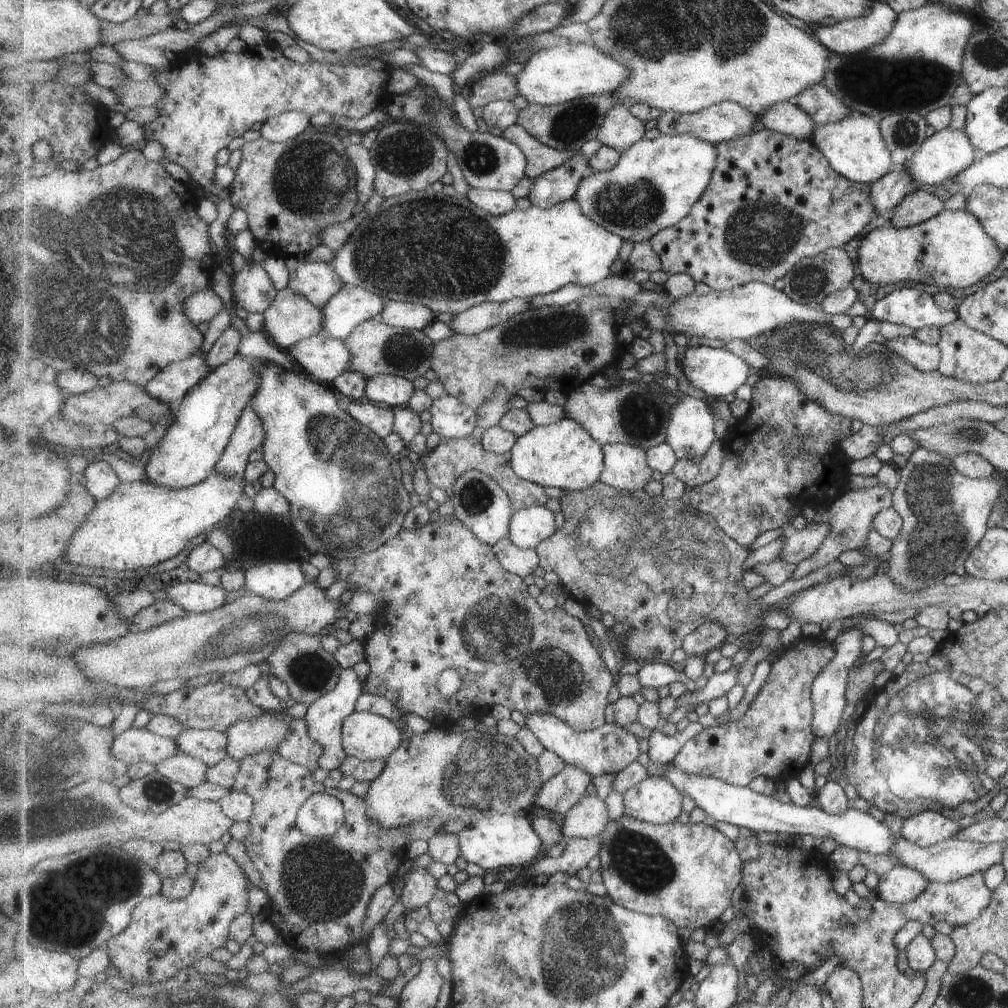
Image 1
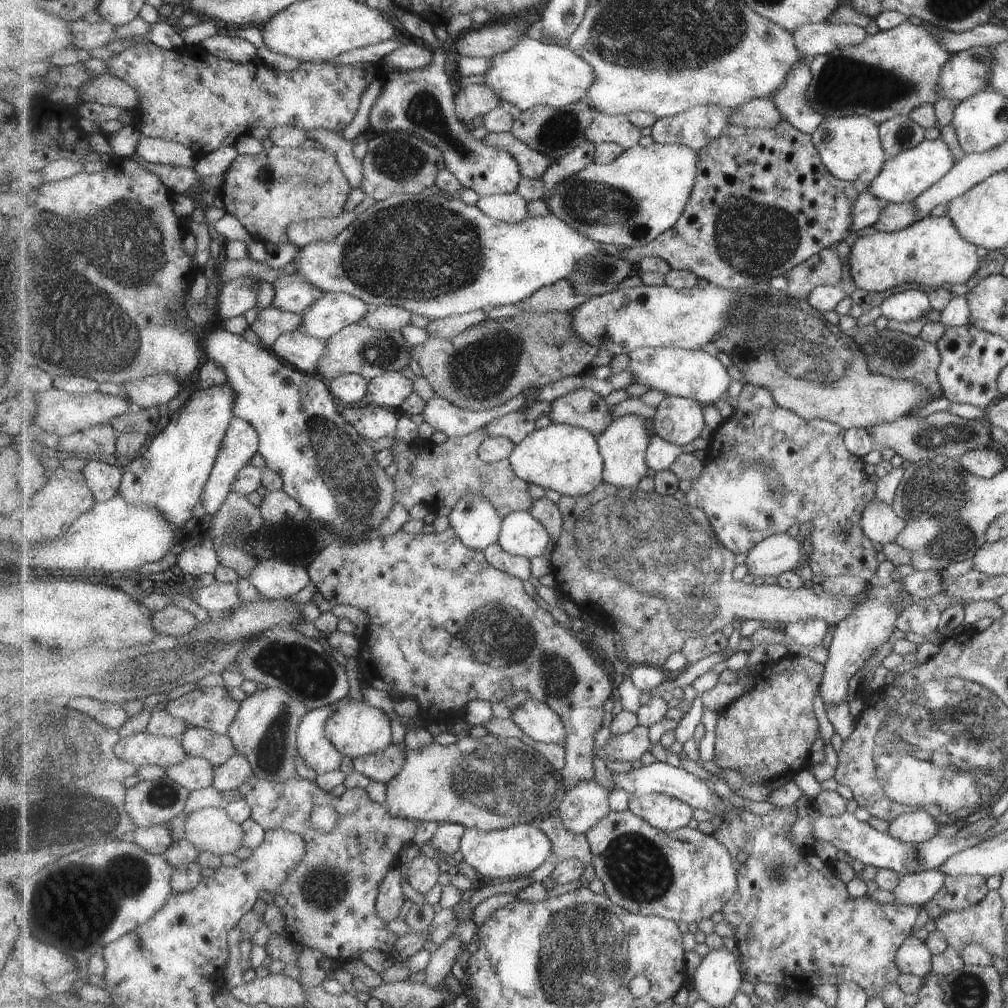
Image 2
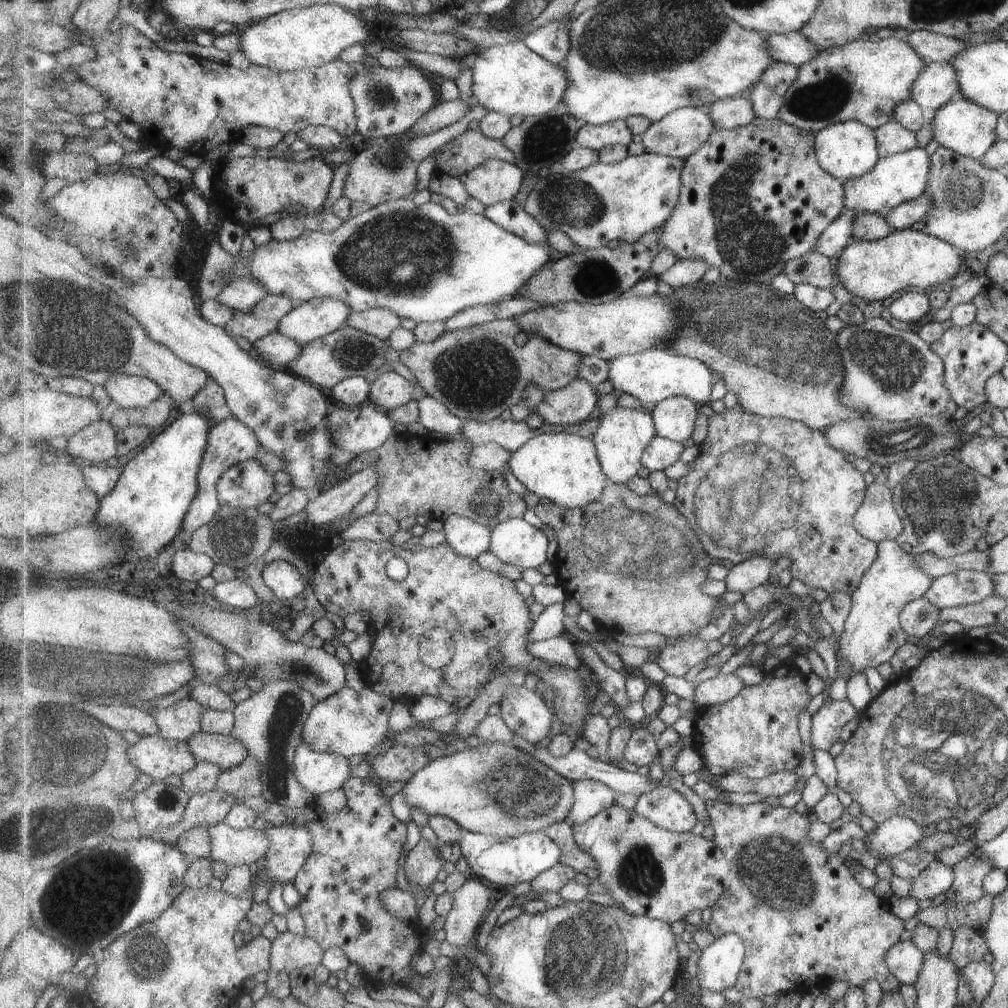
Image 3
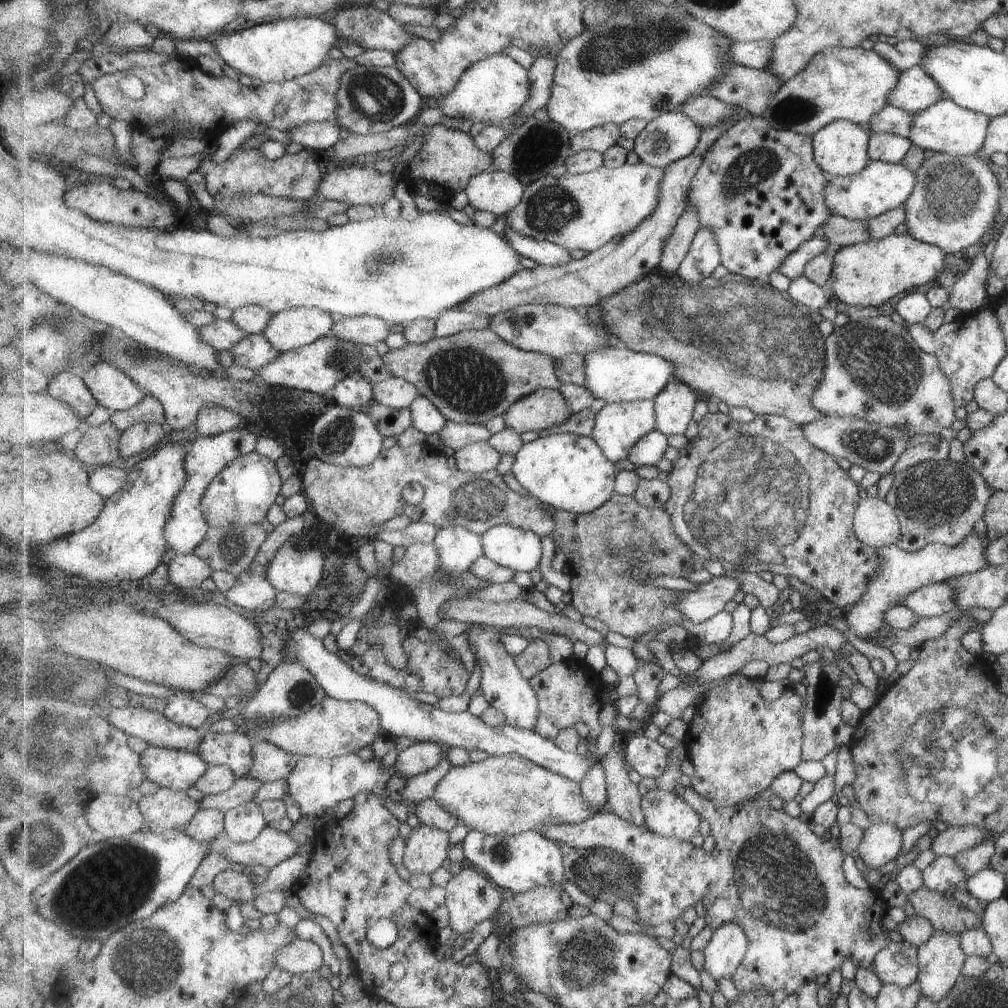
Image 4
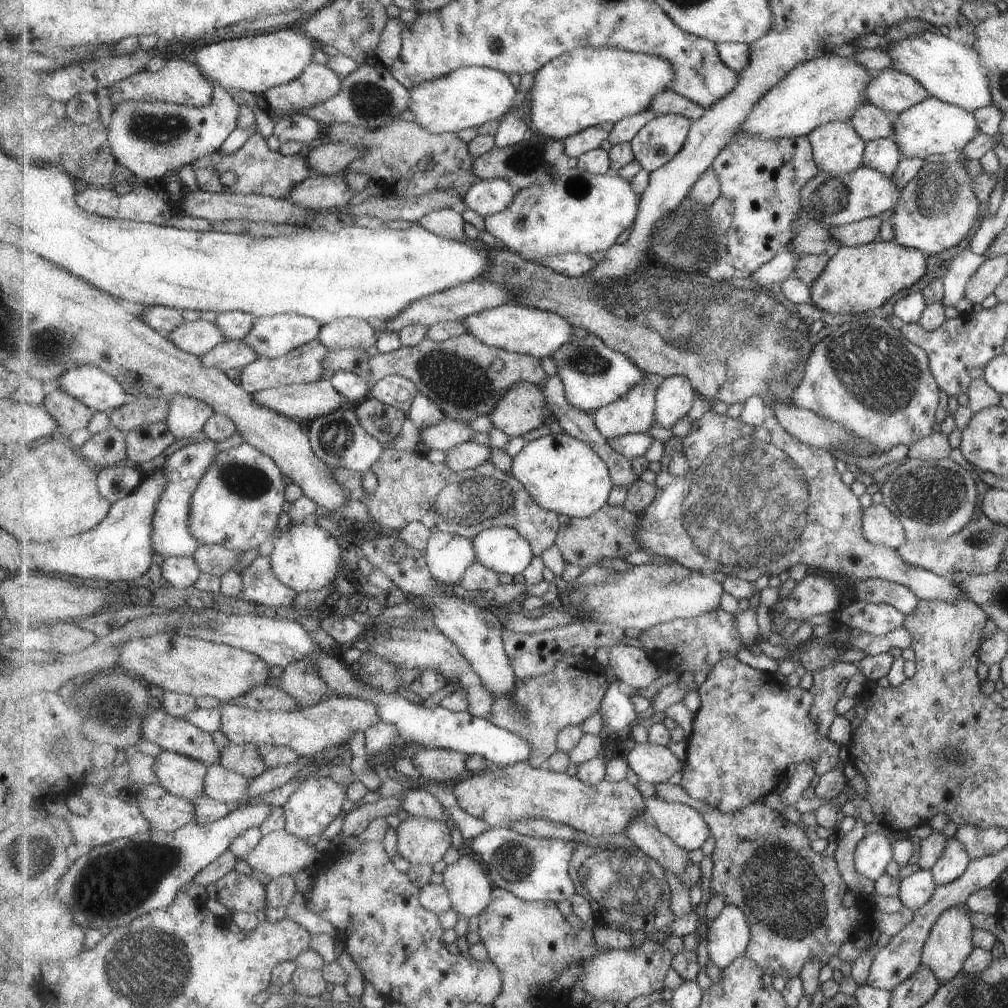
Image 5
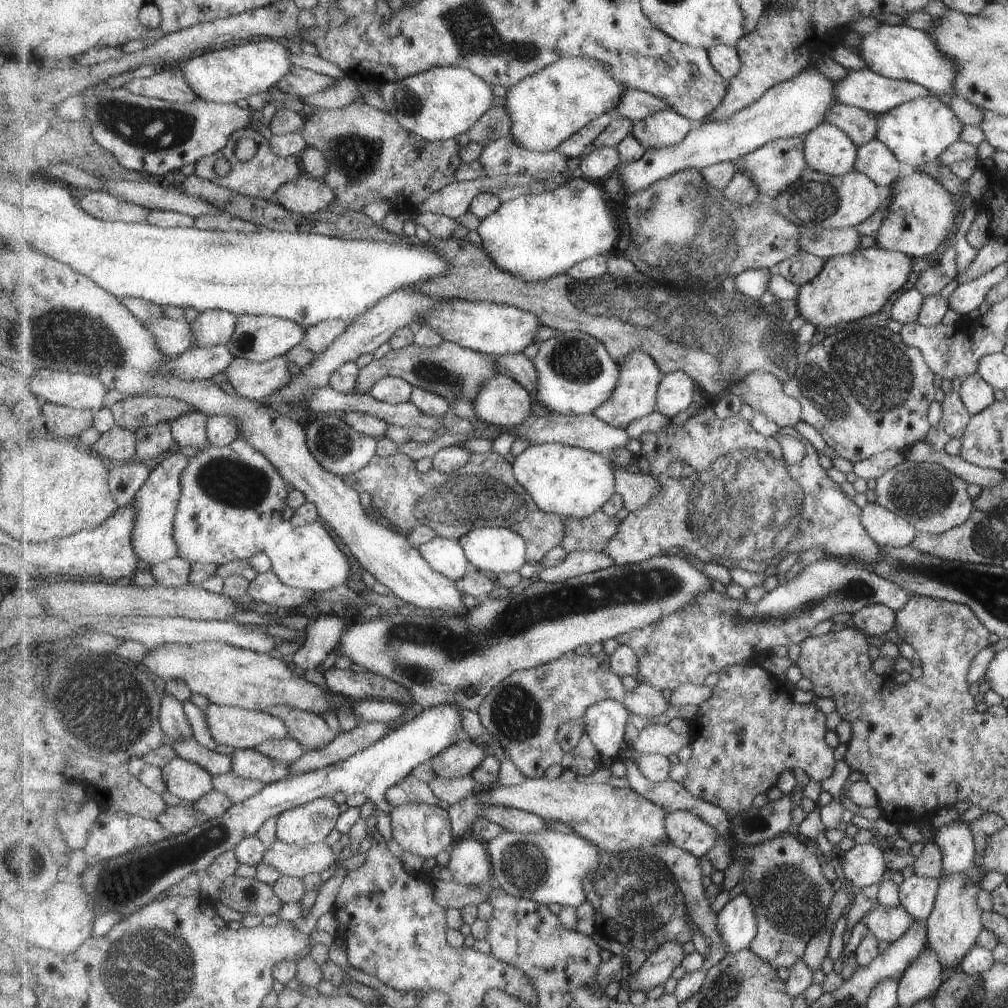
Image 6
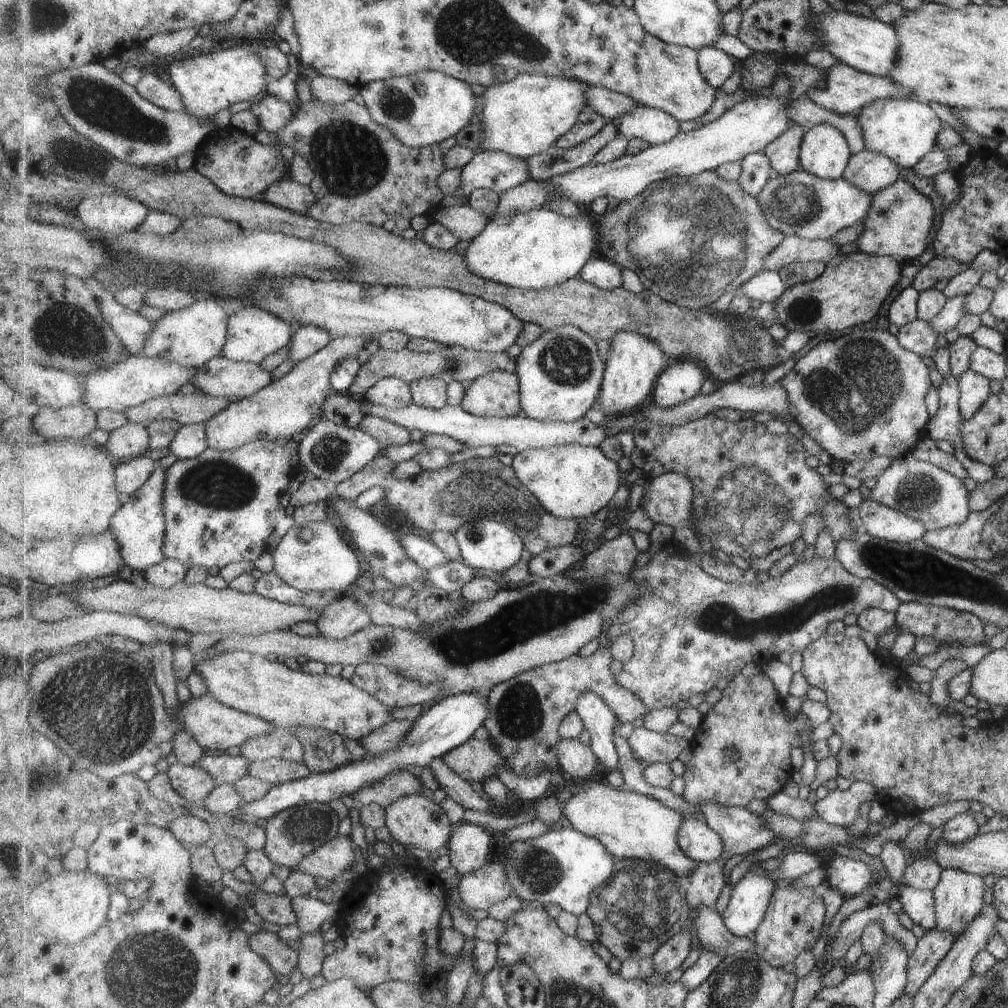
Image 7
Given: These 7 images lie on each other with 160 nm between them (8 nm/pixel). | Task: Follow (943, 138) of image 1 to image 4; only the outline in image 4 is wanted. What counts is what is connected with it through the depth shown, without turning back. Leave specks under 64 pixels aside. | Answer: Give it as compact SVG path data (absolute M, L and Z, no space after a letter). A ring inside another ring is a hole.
M869 161L869 164L865 165L858 173L845 176L827 176L825 204L833 215L866 221L889 209L902 206L903 201L910 196L914 188L915 177L914 171L901 162Z

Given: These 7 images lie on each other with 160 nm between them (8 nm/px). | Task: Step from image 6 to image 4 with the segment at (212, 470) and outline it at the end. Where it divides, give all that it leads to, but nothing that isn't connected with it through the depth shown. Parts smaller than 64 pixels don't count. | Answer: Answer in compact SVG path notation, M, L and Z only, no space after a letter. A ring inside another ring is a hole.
M253 451L237 457L226 466L208 486L202 498L202 511L211 527L223 528L229 524L238 527L266 523L265 516L282 494L284 481L276 461Z

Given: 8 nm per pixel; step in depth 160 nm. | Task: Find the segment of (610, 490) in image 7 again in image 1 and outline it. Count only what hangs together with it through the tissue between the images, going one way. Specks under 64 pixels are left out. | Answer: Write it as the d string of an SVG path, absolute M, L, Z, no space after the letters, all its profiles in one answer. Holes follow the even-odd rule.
M571 418L536 426L525 436L518 438L511 454L511 464L518 476L543 487L558 487L565 492L591 488L595 482L600 481L604 470L604 446L586 427Z

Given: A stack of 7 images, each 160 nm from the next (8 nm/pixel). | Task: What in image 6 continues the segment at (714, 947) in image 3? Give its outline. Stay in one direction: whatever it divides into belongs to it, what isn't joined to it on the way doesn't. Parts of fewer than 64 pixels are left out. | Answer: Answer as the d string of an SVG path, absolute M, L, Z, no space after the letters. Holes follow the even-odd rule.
M745 890L728 901L718 914L718 927L723 933L729 953L738 953L740 950L751 948L750 944L758 933L758 914L752 896Z

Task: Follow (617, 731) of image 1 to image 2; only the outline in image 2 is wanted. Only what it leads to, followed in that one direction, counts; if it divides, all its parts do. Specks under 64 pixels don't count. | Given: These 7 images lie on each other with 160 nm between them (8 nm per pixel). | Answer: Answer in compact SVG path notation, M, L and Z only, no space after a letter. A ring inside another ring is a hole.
M534 696L512 711L511 717L535 742L566 744L567 732L562 718L546 702L539 702ZM637 725L631 732L620 736L610 736L606 744L595 755L602 759L637 762L641 760L651 748L649 728L645 725Z

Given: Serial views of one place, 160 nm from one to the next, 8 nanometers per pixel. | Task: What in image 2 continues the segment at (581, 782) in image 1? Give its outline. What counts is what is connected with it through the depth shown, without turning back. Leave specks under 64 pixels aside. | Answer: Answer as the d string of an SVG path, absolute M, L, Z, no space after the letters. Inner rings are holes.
M449 527L445 532L437 533L435 530L429 534L419 533L417 536L411 533L399 531L395 534L377 538L363 537L358 544L355 541L343 541L341 539L333 542L331 546L327 546L321 554L316 556L315 562L309 566L311 572L312 583L315 585L320 594L331 604L351 605L352 607L360 608L362 611L368 612L371 617L369 631L361 638L359 652L357 653L358 662L360 663L361 674L367 685L377 689L385 690L396 702L405 697L415 699L418 705L419 712L427 712L429 707L433 708L433 712L459 712L463 710L466 704L474 700L483 699L489 702L504 701L507 702L515 690L523 689L529 691L531 696L539 699L539 702L546 702L559 716L562 718L566 726L566 765L562 768L564 779L568 789L571 790L582 780L593 780L596 775L595 766L593 766L593 746L595 746L595 734L604 726L605 700L613 694L613 680L605 672L605 669L599 667L599 663L591 655L591 651L585 644L585 639L582 635L572 629L563 628L561 624L555 622L553 614L549 609L543 609L525 590L523 579L503 572L495 568L487 559L486 554L482 550L473 550L469 548L454 531L453 527ZM427 628L442 628L445 629L451 636L449 646L444 654L427 654L421 646L421 638L423 632Z

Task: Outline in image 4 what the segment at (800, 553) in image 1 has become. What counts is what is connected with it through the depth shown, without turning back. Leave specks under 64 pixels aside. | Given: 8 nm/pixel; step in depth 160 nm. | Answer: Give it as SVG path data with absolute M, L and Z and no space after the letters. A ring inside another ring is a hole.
M721 576L701 583L695 590L679 591L682 597L674 604L687 619L694 624L709 620L719 614L733 600L742 583L738 580Z

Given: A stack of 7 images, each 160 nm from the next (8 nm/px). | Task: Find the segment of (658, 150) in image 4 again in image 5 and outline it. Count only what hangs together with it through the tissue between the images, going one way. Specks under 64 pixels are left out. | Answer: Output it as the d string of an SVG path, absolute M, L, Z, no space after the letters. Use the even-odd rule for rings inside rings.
M675 113L657 115L632 140L632 149L650 173L673 160L686 145L693 121Z

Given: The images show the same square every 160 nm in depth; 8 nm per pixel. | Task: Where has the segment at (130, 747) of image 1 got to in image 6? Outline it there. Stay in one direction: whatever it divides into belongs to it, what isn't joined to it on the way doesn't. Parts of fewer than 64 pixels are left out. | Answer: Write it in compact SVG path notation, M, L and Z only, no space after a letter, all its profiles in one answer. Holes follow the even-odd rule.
M176 756L163 766L168 792L194 804L214 789L214 775L200 764Z

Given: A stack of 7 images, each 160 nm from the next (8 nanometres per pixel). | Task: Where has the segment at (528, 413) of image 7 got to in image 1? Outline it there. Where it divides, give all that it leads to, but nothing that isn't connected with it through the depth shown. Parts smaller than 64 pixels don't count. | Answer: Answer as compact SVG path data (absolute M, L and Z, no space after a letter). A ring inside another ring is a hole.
M697 345L687 347L681 358L681 370L683 375L690 381L692 386L702 390L711 401L721 400L729 394L736 393L741 386L748 384L749 377L754 377L749 373L753 368L747 363L747 360L725 350L725 348L710 348Z

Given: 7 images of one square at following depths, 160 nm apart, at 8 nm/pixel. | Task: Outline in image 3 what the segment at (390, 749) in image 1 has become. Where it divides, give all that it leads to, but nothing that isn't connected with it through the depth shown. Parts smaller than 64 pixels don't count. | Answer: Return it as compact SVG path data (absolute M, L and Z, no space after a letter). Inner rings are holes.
M371 686L360 691L343 687L331 696L320 700L311 711L302 732L302 742L309 743L316 751L343 755L369 754L388 735L389 716L393 701L375 692Z

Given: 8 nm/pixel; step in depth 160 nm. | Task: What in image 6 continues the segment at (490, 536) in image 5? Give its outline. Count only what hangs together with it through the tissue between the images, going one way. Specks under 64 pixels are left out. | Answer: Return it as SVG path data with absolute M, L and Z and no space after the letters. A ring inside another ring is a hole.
M505 527L474 528L467 536L461 537L459 542L466 550L466 555L471 562L472 568L492 572L495 576L501 573L514 573L523 564L527 563L527 539L523 538L523 535L520 535L518 532Z

